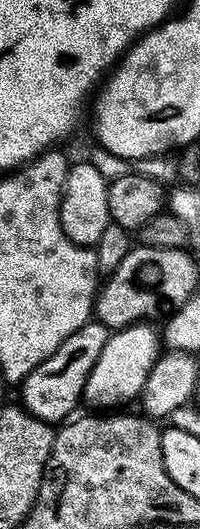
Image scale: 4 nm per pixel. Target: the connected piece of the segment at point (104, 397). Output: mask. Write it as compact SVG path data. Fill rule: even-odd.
M141 321L133 323L132 326L124 328L108 336L108 349L106 352L106 364L108 371L101 370L100 375L100 395L96 392L95 378L90 378L84 386L83 402L89 403L89 408L100 409L105 403L105 408L116 409L119 403L128 403L132 398L139 396L144 390L146 381L150 377L153 365L162 354L162 335L159 330L147 327L147 322Z

